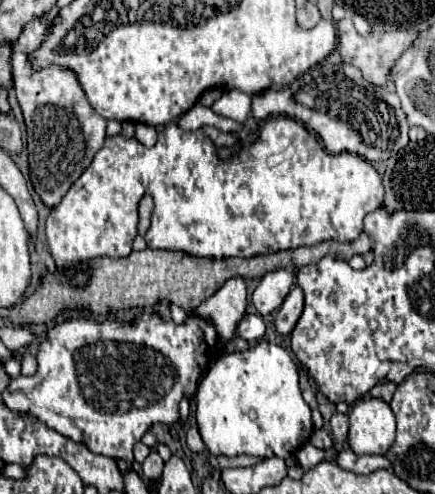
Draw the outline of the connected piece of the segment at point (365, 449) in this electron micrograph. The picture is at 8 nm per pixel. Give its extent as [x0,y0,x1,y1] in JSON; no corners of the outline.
[349,397,395,455]

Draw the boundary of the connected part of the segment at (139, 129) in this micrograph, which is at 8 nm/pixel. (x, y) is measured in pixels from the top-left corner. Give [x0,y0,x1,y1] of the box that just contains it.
[135,123,157,147]

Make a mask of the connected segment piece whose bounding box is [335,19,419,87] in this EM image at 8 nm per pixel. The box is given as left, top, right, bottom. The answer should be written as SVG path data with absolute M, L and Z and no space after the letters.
M339 19L335 25L337 25L337 37L339 37L337 51L341 55L341 61L355 65L363 73L365 81L379 85L379 87L387 87L395 61L419 37L419 31L393 31L393 29L371 29L371 33L363 37L355 31L351 19Z

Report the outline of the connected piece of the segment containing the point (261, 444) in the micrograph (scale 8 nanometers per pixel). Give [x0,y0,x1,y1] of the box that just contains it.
[197,341,313,457]

